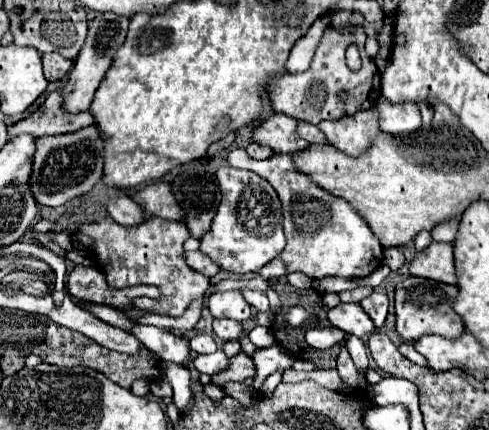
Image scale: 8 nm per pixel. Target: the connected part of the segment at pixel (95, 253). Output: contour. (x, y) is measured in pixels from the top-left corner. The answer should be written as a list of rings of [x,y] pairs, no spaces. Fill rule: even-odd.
[[[106,217],[100,223],[90,223],[90,225],[82,225],[80,233],[88,235],[94,239],[94,249],[92,249],[92,259],[94,265],[98,269],[104,271],[108,285],[116,287],[116,289],[124,289],[124,287],[132,287],[132,285],[156,285],[162,293],[160,301],[136,301],[136,309],[144,309],[144,311],[154,311],[154,313],[164,313],[170,317],[180,317],[186,307],[194,301],[200,299],[206,289],[210,287],[210,279],[204,277],[202,273],[196,273],[194,269],[190,269],[186,265],[184,259],[184,241],[190,237],[188,227],[182,221],[164,221],[160,217],[148,217],[142,225],[138,227],[124,227],[120,223],[116,223],[112,217]]]

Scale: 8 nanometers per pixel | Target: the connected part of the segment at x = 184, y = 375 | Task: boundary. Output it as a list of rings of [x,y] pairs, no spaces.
[[[162,363],[162,379],[172,385],[174,389],[174,403],[184,413],[190,407],[192,393],[190,393],[190,371],[178,363]]]

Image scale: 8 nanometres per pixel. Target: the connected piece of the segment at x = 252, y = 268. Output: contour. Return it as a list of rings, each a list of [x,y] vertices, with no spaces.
[[[222,165],[216,171],[216,179],[222,189],[222,203],[210,233],[200,239],[200,251],[230,273],[258,273],[266,263],[278,257],[286,245],[278,193],[260,175],[230,165]]]

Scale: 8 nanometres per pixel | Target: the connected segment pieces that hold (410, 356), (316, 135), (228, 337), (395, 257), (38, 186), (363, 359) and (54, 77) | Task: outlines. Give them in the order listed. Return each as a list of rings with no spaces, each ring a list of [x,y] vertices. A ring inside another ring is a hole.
[[[402,343],[400,347],[398,347],[398,351],[408,359],[408,361],[412,361],[412,363],[418,363],[418,365],[426,365],[426,361],[424,361],[424,357],[420,357],[420,353],[416,353],[416,349],[412,347],[412,343]]]
[[[300,121],[300,123],[298,123],[298,133],[300,133],[300,137],[306,139],[308,143],[326,143],[324,133],[320,133],[316,125],[308,125],[308,123]]]
[[[214,319],[214,333],[224,341],[236,341],[242,337],[242,323],[232,319]]]
[[[384,249],[384,263],[392,269],[392,271],[398,271],[402,265],[404,265],[404,255],[402,255],[402,249]]]
[[[96,125],[60,137],[36,139],[36,151],[30,173],[30,191],[40,205],[60,207],[74,197],[88,193],[100,179],[104,167],[104,147]]]
[[[346,335],[344,341],[346,341],[346,349],[348,349],[348,353],[350,353],[350,357],[352,357],[358,373],[364,375],[366,369],[368,369],[368,365],[370,365],[370,361],[368,361],[368,353],[366,353],[366,347],[364,347],[362,339],[358,339],[356,335]]]
[[[46,53],[44,57],[42,57],[42,63],[44,63],[44,77],[46,77],[46,81],[60,81],[60,79],[64,79],[68,73],[70,73],[70,69],[72,69],[72,61],[68,61],[68,59],[64,59],[62,55],[58,55],[58,53]]]

